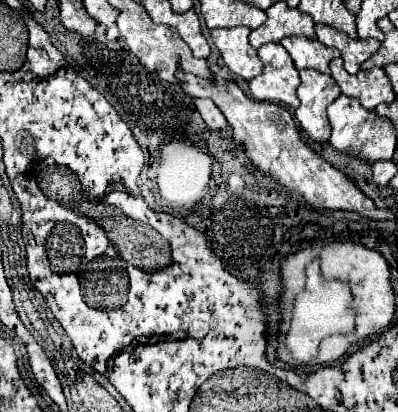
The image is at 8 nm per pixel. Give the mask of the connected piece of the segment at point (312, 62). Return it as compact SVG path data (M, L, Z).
M291 36L281 40L281 44L291 54L297 70L313 68L317 72L329 74L329 62L341 56L341 52L337 52L335 48L327 48L317 40L307 40L305 36Z

